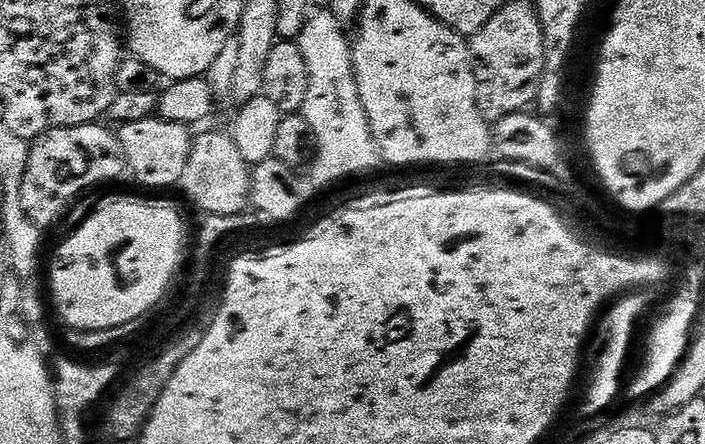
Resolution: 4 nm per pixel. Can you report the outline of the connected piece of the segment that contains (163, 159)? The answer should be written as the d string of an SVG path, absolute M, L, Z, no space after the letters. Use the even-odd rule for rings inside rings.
M154 116L124 125L116 137L129 175L132 174L142 185L166 188L185 179L193 143L192 132L187 125ZM168 128L172 128L172 132L168 132Z

